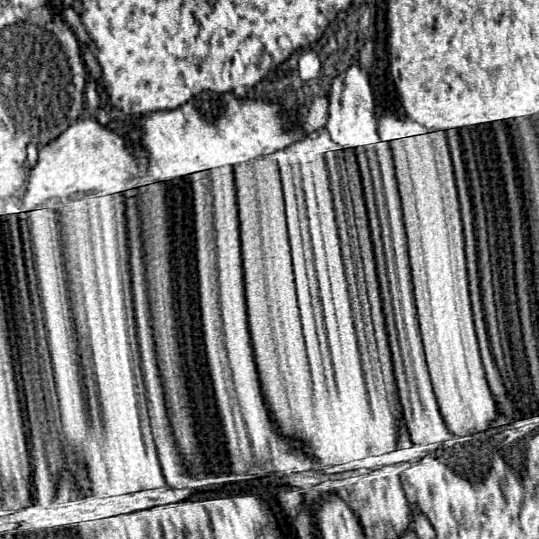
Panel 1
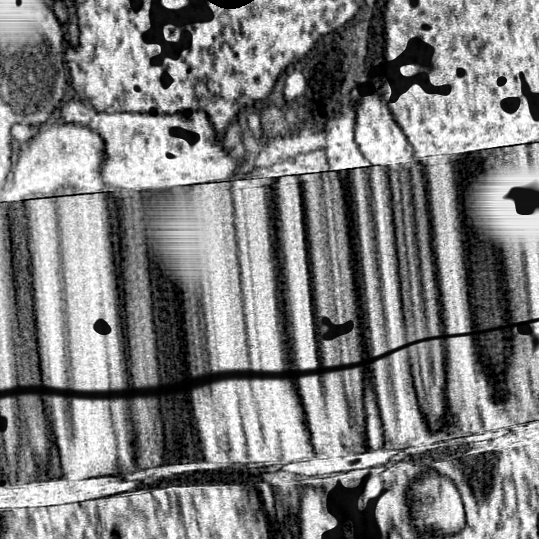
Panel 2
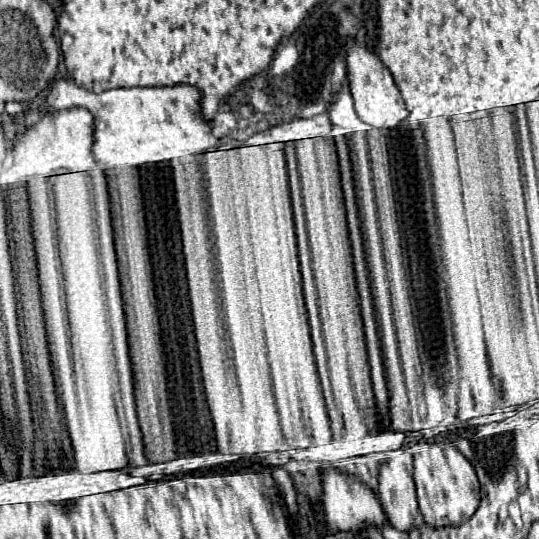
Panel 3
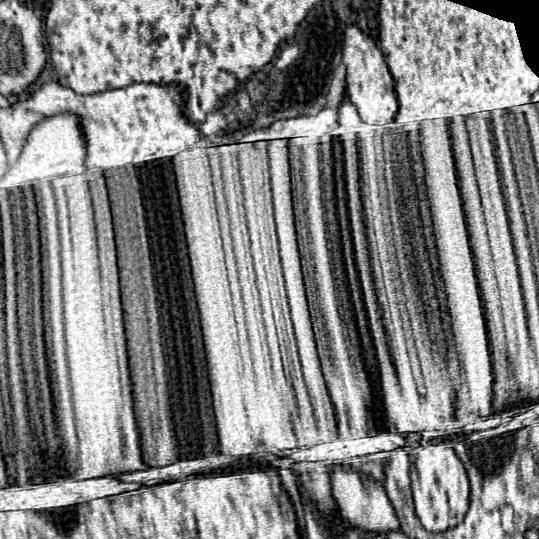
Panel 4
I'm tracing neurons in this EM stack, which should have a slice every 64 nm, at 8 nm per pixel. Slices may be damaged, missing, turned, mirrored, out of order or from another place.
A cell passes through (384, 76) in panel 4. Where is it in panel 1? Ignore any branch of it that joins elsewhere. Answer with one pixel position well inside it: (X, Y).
(391, 128)

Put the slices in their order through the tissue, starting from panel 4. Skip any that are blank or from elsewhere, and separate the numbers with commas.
4, 3, 2, 1

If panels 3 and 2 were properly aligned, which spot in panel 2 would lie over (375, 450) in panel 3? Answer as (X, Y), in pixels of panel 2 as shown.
(361, 468)

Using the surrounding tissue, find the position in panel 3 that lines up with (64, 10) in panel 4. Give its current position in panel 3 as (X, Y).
(73, 8)

